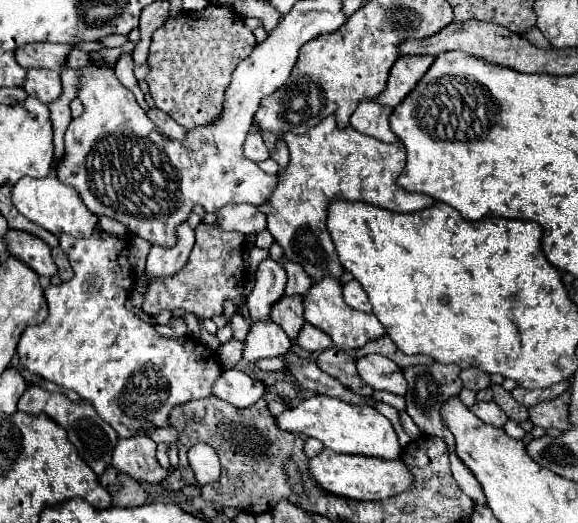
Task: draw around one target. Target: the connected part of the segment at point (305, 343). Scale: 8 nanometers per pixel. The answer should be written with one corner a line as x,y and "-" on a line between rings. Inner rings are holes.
305,323
303,329
299,331
299,337
295,339
295,345
299,345
301,349
305,349
309,353
319,353
319,351
329,349
333,345
333,341
321,329
313,327
311,323

